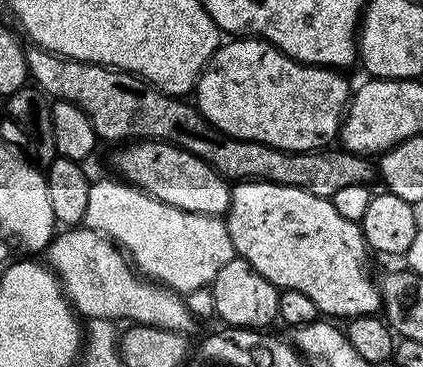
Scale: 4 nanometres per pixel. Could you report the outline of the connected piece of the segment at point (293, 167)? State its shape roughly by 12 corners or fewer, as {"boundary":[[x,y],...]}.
{"boundary":[[27,47],[30,82],[114,145],[158,139],[228,181],[330,200],[376,160],[229,137],[128,71]]}

